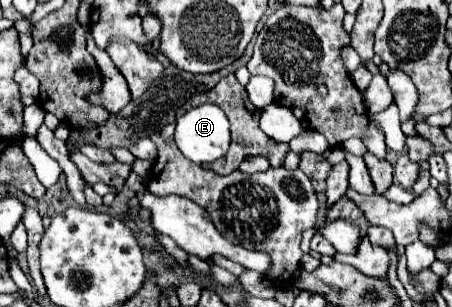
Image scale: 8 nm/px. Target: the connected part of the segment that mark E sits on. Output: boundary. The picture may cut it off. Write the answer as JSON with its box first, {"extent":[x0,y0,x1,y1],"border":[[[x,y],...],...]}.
{"extent":[175,105,229,163],"border":[[[199,105],[177,117],[175,143],[195,163],[211,163],[227,153],[229,121],[215,105]]]}

